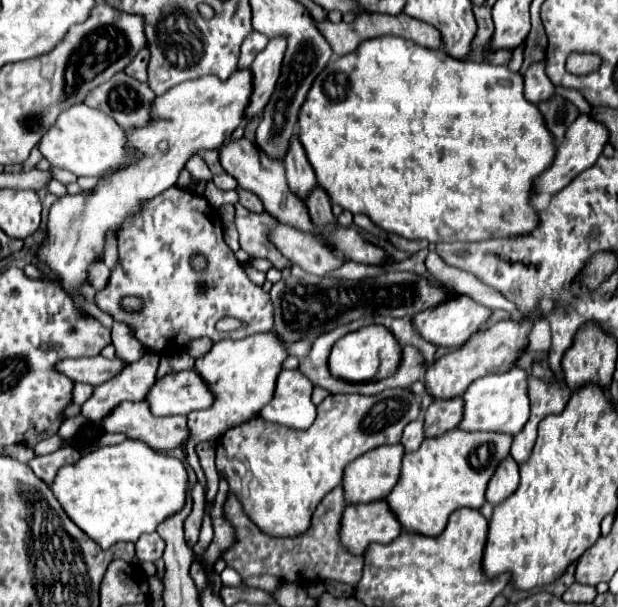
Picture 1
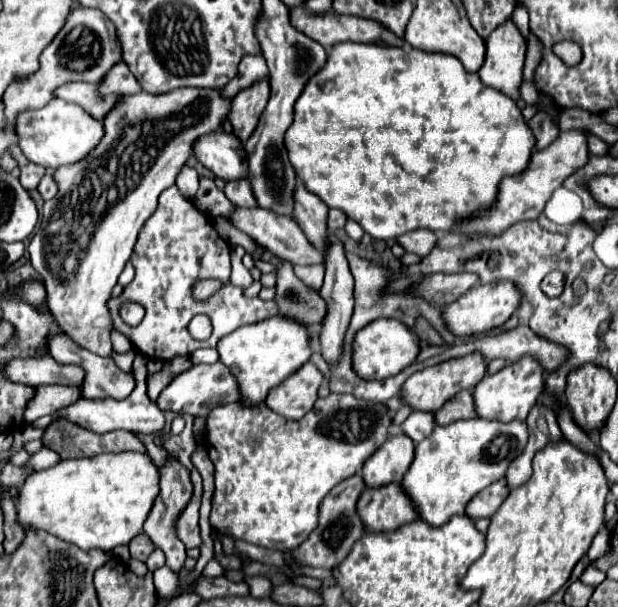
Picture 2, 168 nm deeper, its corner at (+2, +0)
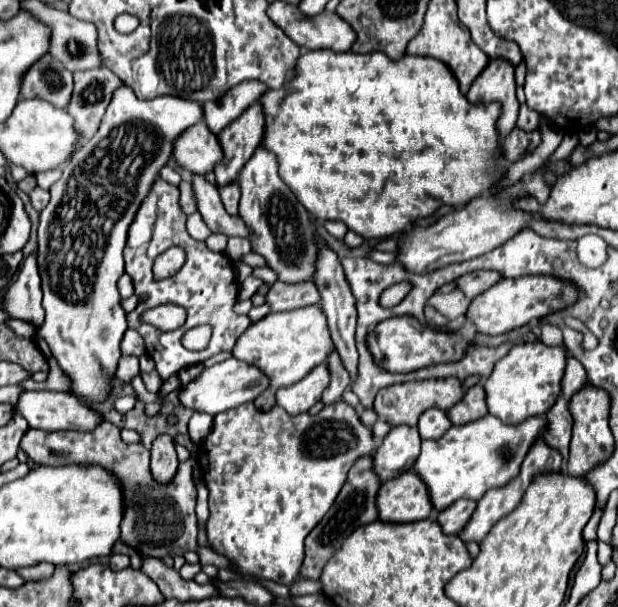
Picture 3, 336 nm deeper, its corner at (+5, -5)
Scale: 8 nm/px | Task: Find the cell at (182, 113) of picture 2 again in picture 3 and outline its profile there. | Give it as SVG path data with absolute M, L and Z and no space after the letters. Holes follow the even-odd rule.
M119 86L107 106L97 134L77 150L77 154L65 164L61 180L49 190L51 200L41 212L37 246L39 274L43 282L43 308L47 316L37 334L43 334L43 340L49 344L59 368L71 380L71 394L89 408L103 404L113 390L111 382L121 358L121 340L127 330L127 314L121 308L121 296L117 292L117 280L125 272L123 248L127 242L127 230L143 198L149 194L159 168L171 158L175 138L201 120L203 108L199 102L175 96L139 100L131 88Z

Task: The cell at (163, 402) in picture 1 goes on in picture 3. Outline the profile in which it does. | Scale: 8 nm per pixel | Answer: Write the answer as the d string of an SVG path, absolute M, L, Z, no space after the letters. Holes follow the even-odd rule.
M229 358L211 368L205 368L197 380L183 386L181 402L193 410L215 416L219 412L241 406L243 402L253 402L263 390L267 390L267 386L269 386L269 378L259 368L255 368L253 364L247 364L243 360L237 360L237 358Z

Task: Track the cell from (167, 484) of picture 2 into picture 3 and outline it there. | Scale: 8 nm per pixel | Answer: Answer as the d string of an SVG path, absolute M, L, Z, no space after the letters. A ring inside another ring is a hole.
M169 434L157 436L151 446L151 472L155 480L161 484L171 482L171 478L177 472L177 466L179 466L179 460L177 460L173 438Z

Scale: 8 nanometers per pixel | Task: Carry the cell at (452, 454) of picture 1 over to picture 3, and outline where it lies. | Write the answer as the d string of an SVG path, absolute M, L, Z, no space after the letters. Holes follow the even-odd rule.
M487 414L485 418L479 418L471 424L451 426L439 440L423 440L421 454L413 470L427 484L433 506L441 512L459 498L479 500L489 488L505 486L511 478L515 478L515 474L519 474L519 466L527 450L543 436L545 430L547 418L543 416L527 418L527 422L507 426L493 414Z

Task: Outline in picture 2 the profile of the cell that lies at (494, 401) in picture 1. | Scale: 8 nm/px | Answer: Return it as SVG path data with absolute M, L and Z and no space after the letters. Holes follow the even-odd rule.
M522 357L520 361L506 365L494 375L486 375L472 391L476 415L488 421L524 421L532 405L538 401L538 395L544 391L544 369L532 357Z

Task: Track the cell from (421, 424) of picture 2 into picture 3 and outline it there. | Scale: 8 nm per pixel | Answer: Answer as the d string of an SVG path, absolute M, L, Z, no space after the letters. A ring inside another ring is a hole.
M429 408L429 410L425 410L425 412L421 414L421 418L419 418L419 424L417 424L419 434L421 434L423 440L427 440L427 438L431 438L431 440L441 438L441 434L447 432L451 426L453 426L453 424L451 424L451 420L447 418L447 412L445 412L445 410L439 410L439 408Z

